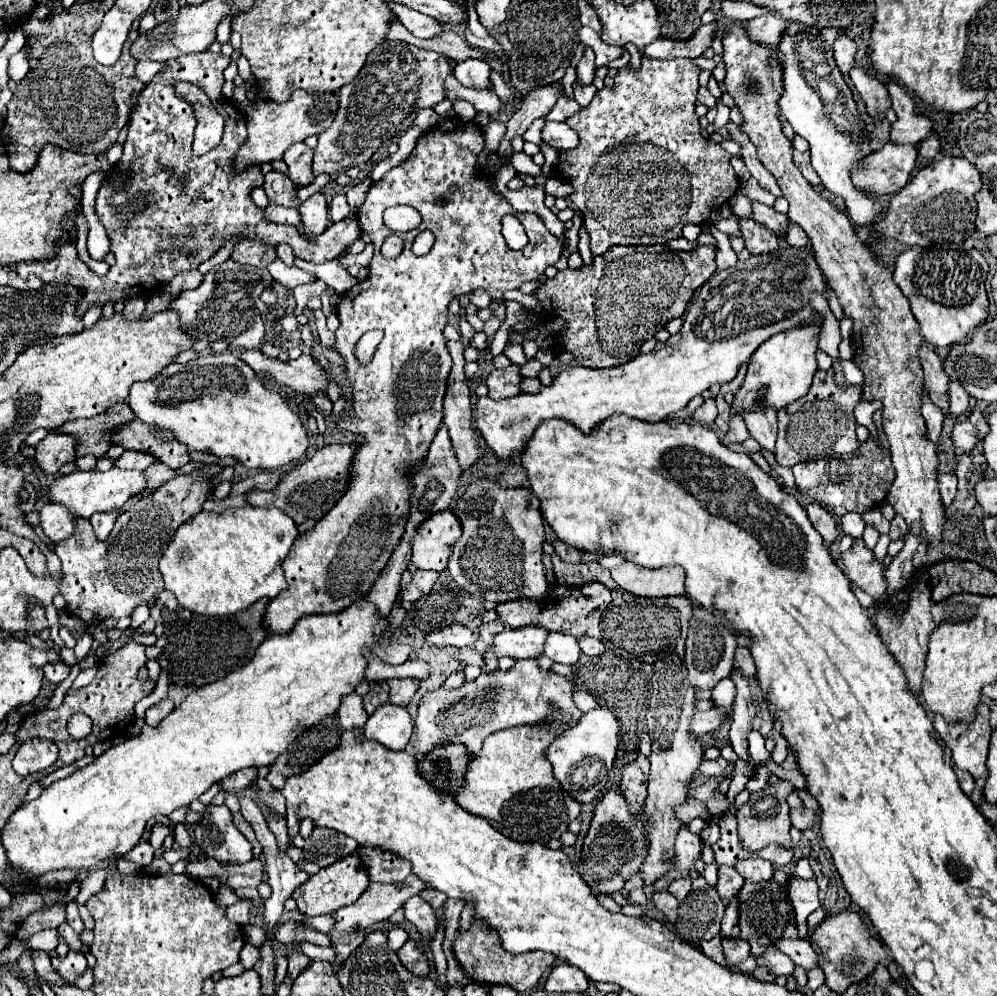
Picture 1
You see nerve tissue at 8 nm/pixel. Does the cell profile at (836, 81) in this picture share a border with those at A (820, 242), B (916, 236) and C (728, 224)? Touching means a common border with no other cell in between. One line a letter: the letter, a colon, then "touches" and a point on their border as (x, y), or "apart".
A: touches (781, 82)
B: touches (879, 217)
C: apart

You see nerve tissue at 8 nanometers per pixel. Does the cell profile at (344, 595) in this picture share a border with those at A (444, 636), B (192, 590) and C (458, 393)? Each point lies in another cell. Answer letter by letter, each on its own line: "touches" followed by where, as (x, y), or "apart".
A: apart
B: touches (283, 570)
C: touches (446, 381)

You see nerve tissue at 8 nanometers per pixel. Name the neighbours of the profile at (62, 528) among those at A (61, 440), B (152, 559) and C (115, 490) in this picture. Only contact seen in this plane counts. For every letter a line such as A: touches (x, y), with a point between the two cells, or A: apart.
A: apart
B: touches (71, 534)
C: touches (64, 507)

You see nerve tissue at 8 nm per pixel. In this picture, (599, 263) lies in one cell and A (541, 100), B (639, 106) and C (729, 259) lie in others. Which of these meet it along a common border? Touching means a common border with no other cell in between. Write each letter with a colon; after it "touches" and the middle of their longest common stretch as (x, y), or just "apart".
A: apart
B: touches (629, 245)
C: touches (715, 257)

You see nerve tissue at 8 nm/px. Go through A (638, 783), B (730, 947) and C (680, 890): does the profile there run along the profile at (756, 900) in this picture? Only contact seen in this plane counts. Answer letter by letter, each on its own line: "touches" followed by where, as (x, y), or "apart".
A: apart
B: touches (748, 944)
C: apart

